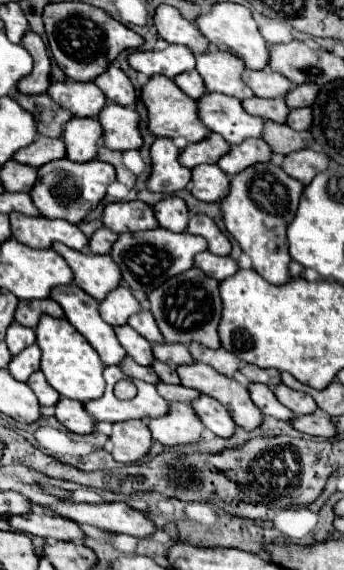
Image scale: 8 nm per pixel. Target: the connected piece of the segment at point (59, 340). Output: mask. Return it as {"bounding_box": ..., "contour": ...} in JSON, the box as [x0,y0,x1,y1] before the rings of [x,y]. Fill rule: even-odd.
{"bounding_box":[36,315,106,403],"contour":[[[42,315],[36,327],[36,343],[42,349],[42,373],[62,397],[88,403],[104,395],[106,381],[102,377],[102,361],[94,347],[90,347],[90,343],[68,323],[68,319],[54,319],[50,315]]]}

